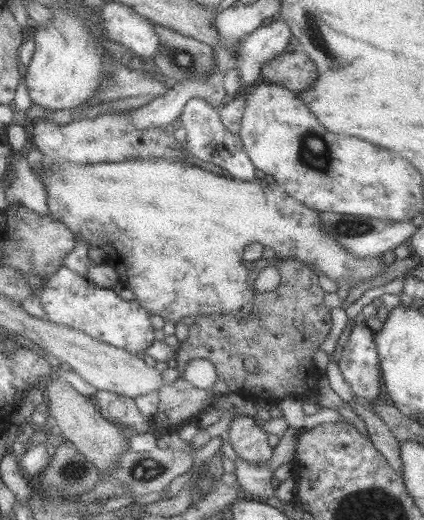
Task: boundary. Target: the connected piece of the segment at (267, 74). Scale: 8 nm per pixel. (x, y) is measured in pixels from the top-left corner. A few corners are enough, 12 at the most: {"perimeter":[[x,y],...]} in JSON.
{"perimeter":[[289,49],[263,63],[260,78],[297,92],[317,70],[305,52]]}

